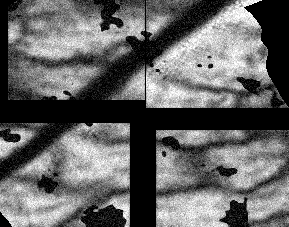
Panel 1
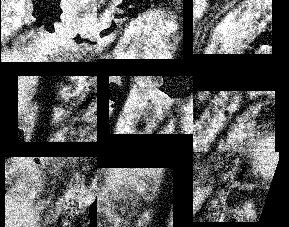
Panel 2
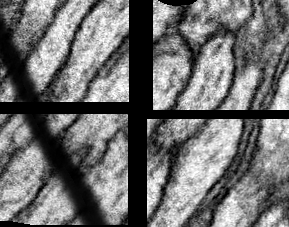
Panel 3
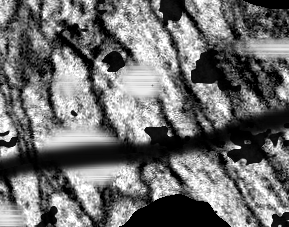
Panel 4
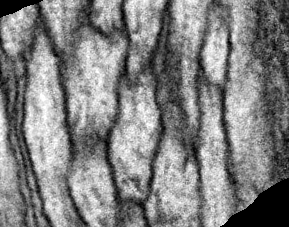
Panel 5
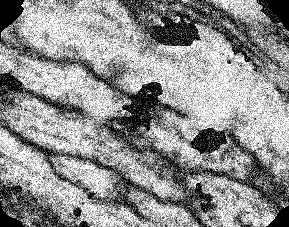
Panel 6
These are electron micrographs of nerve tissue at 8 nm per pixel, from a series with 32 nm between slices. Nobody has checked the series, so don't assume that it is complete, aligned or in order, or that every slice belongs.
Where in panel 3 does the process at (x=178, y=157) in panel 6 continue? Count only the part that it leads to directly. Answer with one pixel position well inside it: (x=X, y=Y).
(x=122, y=86)

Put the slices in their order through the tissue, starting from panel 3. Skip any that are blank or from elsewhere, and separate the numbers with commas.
3, 4, 2, 5, 1, 6

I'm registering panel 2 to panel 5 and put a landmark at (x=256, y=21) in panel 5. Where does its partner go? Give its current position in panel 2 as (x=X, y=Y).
(x=50, y=224)

